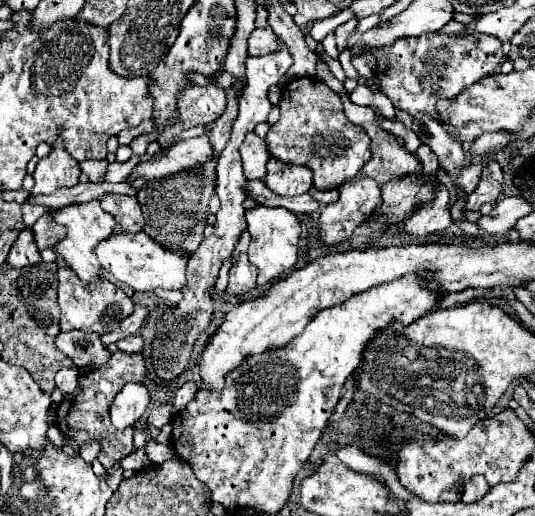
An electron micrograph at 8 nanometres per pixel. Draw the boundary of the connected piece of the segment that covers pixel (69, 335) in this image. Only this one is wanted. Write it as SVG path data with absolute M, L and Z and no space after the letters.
M82 330L62 332L56 336L54 346L68 356L78 368L88 366L88 362L96 362L98 366L106 364L110 360L110 352L100 342L100 336L88 334Z

